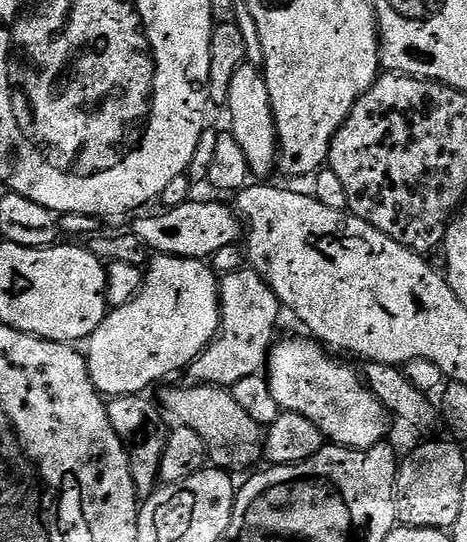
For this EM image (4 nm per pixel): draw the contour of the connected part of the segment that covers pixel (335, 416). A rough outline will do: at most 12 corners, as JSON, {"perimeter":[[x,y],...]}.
{"perimeter":[[310,337],[272,345],[280,411],[328,443],[378,446],[388,411],[360,371]]}

